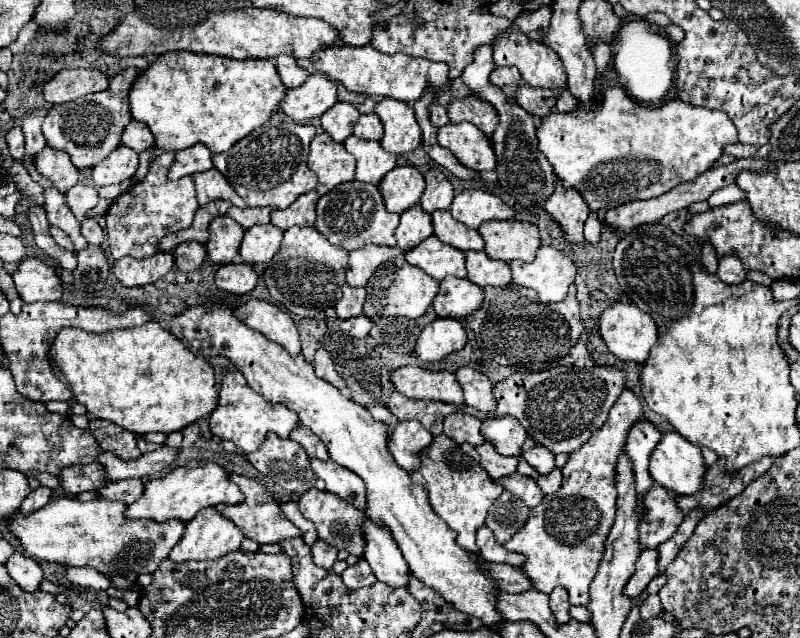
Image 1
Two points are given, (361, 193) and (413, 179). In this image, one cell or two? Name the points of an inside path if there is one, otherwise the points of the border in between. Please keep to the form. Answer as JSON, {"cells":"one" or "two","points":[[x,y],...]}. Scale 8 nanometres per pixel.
{"cells":"two","points":[[379,186],[380,193],[382,193],[382,195],[384,196],[386,209],[390,213],[397,213],[398,215],[400,215]]}

